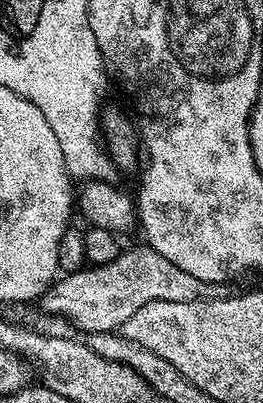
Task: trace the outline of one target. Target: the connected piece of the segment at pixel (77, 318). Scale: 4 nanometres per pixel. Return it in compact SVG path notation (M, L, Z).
M147 244L134 250L126 249L111 264L76 270L73 274L58 277L53 285L41 295L39 305L49 316L65 318L74 327L90 334L108 334L116 331L143 304L155 300L168 302L198 302L200 298L223 298L227 290L216 282L204 282L191 272L183 272L171 264L167 256L161 256Z

